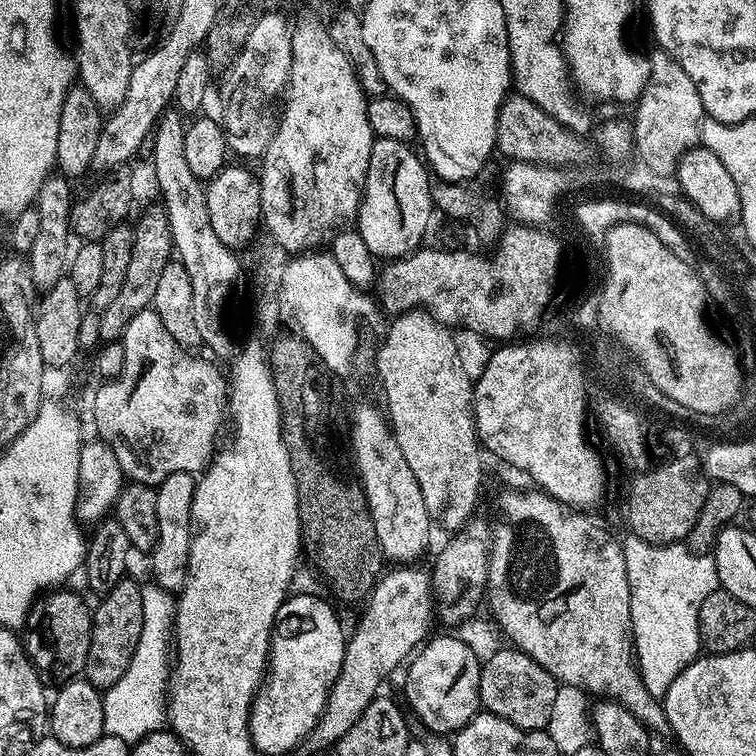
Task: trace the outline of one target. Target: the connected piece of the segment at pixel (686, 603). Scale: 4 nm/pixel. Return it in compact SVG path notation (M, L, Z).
M628 534L622 540L625 554L626 578L629 579L631 647L634 649L634 664L639 669L640 680L655 698L662 698L670 690L670 682L686 670L701 655L700 607L710 594L720 588L720 579L715 559L711 555L695 556L684 549L683 543L651 544L642 538Z

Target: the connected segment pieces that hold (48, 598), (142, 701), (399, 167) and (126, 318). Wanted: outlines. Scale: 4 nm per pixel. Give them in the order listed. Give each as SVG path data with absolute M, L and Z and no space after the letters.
M48 590L28 611L26 631L22 636L24 651L38 670L49 668L61 678L76 678L86 666L86 654L90 650L93 609L76 592Z
M155 586L141 587L142 638L138 650L126 666L126 674L103 693L104 731L131 746L151 732L161 731L166 724L166 683L170 671L170 631L174 615L173 593Z
M376 138L372 142L364 197L354 217L354 228L362 234L362 242L366 242L377 258L406 256L417 251L422 244L420 239L427 237L427 223L434 212L429 188L430 172L425 161L408 148L411 147L402 140Z
M163 207L148 208L140 216L140 221L132 228L134 234L134 250L130 250L130 262L126 266L126 282L122 282L122 294L114 297L114 302L99 313L100 334L105 341L121 339L130 326L130 318L143 308L151 305L154 293L158 290L158 282L162 278L162 270L173 259L172 231L168 214Z

